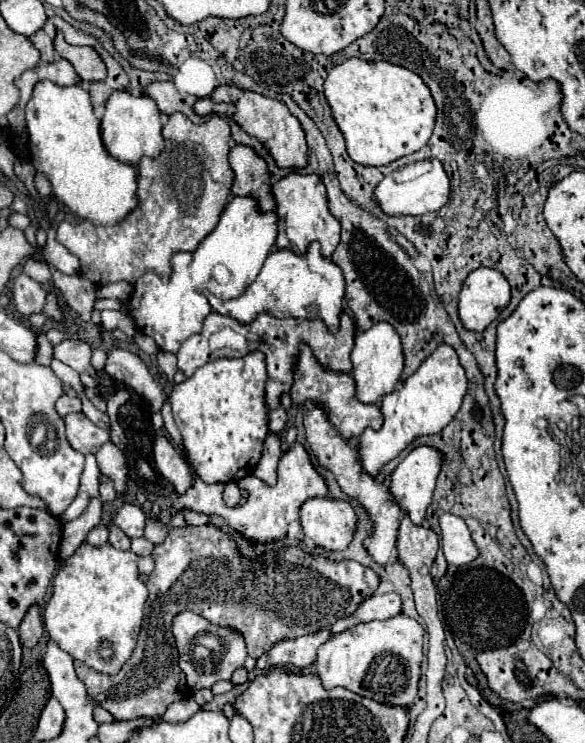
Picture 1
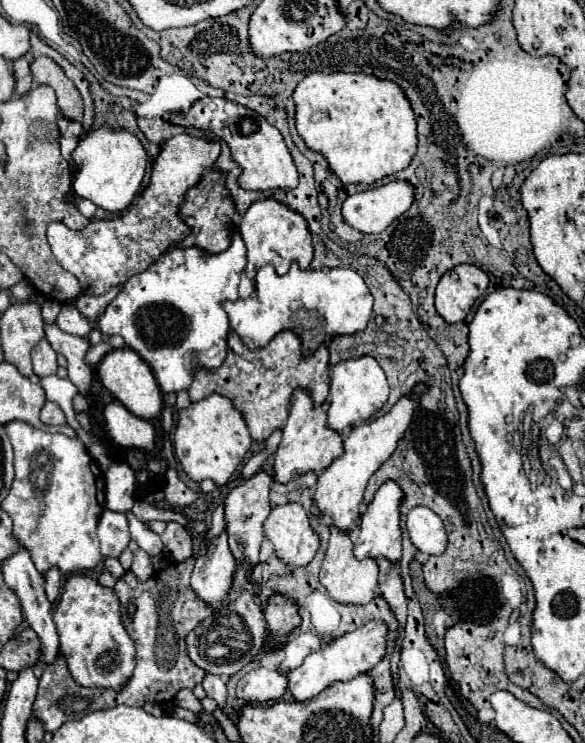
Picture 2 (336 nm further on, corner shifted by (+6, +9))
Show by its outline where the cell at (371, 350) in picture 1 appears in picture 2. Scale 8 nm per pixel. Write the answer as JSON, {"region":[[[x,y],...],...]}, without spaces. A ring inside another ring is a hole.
{"region":[[[359,357],[359,359],[349,359],[343,361],[329,371],[331,375],[331,389],[329,389],[329,411],[327,411],[327,425],[343,433],[351,429],[353,425],[371,419],[385,403],[389,397],[389,385],[385,379],[383,369],[373,357]]]}

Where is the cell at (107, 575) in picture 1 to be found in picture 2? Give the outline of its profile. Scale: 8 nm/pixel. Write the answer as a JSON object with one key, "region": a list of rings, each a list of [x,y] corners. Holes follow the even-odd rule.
{"region":[[[69,575],[63,589],[53,619],[59,633],[59,649],[67,659],[71,677],[83,687],[115,689],[119,693],[135,669],[135,643],[123,627],[117,595],[113,589],[101,587],[83,575]]]}

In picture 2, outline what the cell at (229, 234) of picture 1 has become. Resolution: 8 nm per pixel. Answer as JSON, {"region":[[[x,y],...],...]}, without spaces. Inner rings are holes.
{"region":[[[231,233],[231,245],[217,255],[205,255],[201,249],[169,249],[159,261],[149,265],[143,273],[133,275],[119,291],[119,295],[107,305],[99,319],[99,329],[105,335],[121,335],[125,345],[139,353],[139,357],[151,367],[163,393],[187,391],[191,379],[199,367],[217,369],[227,357],[227,333],[229,319],[223,309],[223,301],[235,301],[239,277],[245,269],[245,243],[241,235]]]}

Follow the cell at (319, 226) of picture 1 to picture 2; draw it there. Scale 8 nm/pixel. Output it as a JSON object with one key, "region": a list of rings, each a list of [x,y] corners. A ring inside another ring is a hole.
{"region":[[[265,199],[265,201],[257,201],[253,203],[247,213],[241,217],[239,223],[239,233],[243,237],[243,243],[247,247],[247,267],[245,273],[247,277],[253,281],[257,271],[263,265],[273,265],[277,275],[285,275],[289,271],[291,263],[297,263],[301,269],[307,269],[311,259],[313,259],[313,245],[311,245],[311,233],[307,229],[305,219],[291,211],[289,207],[273,201],[273,199]]]}

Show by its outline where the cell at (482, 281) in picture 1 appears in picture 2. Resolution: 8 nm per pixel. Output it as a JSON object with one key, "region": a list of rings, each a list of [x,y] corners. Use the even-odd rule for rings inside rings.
{"region":[[[457,265],[447,271],[435,289],[435,309],[447,323],[467,317],[473,303],[485,293],[489,277],[475,265]]]}

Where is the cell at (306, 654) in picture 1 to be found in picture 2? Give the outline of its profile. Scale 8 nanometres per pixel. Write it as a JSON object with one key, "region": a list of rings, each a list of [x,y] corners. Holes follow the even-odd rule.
{"region":[[[259,667],[255,671],[249,671],[239,683],[237,683],[237,697],[245,703],[259,703],[259,701],[275,701],[281,699],[281,695],[287,689],[287,677],[281,675],[277,669],[269,671],[265,667]]]}

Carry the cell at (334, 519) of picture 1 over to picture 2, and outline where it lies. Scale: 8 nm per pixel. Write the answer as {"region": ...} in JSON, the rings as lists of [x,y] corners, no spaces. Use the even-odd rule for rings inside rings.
{"region":[[[299,503],[273,507],[265,521],[265,537],[273,543],[277,557],[295,567],[311,563],[319,549],[319,537],[313,533]]]}

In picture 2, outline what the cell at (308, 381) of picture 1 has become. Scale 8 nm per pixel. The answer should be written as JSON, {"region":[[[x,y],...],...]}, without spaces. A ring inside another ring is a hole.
{"region":[[[297,389],[291,395],[291,409],[287,423],[283,427],[283,439],[273,461],[273,479],[277,483],[289,483],[295,475],[305,475],[309,471],[323,471],[343,453],[341,435],[327,427],[327,403],[315,407],[309,393]]]}

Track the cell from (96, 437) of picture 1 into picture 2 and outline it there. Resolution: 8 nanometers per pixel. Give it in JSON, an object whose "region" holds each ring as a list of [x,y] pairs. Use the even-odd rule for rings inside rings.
{"region":[[[47,401],[41,409],[41,423],[45,423],[45,425],[65,425],[67,421],[65,421],[65,415],[59,409],[59,405],[53,403],[53,401]]]}

